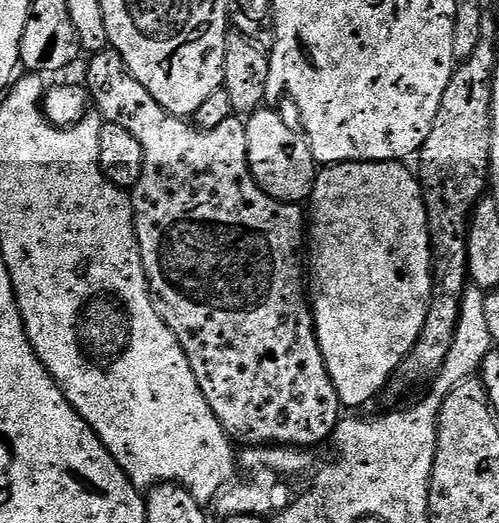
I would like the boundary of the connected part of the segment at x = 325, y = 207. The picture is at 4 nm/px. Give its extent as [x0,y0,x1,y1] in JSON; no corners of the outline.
[310,162,432,409]

